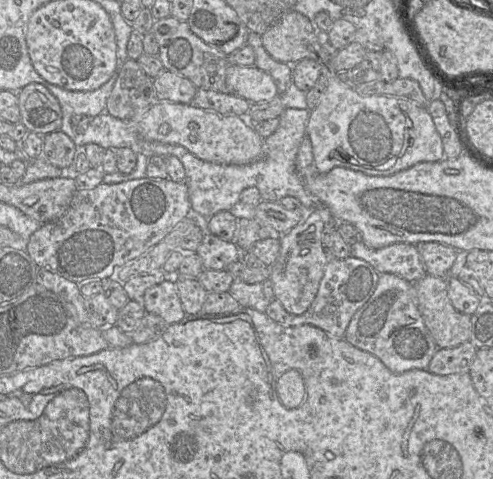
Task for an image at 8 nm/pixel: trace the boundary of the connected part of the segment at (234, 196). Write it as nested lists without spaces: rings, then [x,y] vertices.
[[[285,108],[279,116],[277,129],[264,139],[261,157],[245,165],[217,164],[204,161],[185,147],[176,144],[165,144],[140,137],[138,152],[150,157],[176,156],[183,164],[186,174],[191,213],[197,221],[207,221],[221,211],[230,211],[236,204],[242,203],[240,195],[248,187],[255,186],[261,193],[262,201],[280,202],[283,197],[297,198],[302,206],[312,209],[321,205],[317,198],[307,189],[304,178],[296,169],[295,160],[302,140],[307,136],[306,127],[310,110]]]

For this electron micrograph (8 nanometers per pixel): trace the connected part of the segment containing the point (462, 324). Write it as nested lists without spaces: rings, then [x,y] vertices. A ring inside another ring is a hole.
[[[425,274],[414,282],[424,324],[438,348],[451,348],[470,340],[471,315],[456,310],[447,294],[447,278]]]

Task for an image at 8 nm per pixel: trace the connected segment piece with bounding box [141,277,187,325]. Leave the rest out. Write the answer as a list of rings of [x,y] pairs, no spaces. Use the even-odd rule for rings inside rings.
[[[174,277],[166,278],[160,284],[148,288],[141,302],[147,313],[162,317],[169,325],[178,323],[187,316],[183,310]]]

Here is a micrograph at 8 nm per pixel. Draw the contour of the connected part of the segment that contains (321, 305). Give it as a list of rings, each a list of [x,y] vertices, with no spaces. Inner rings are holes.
[[[353,256],[343,259],[329,257],[317,294],[306,312],[300,315],[289,313],[278,300],[273,299],[265,313],[272,320],[285,326],[313,325],[335,338],[344,338],[351,318],[375,291],[379,275],[365,260]]]

